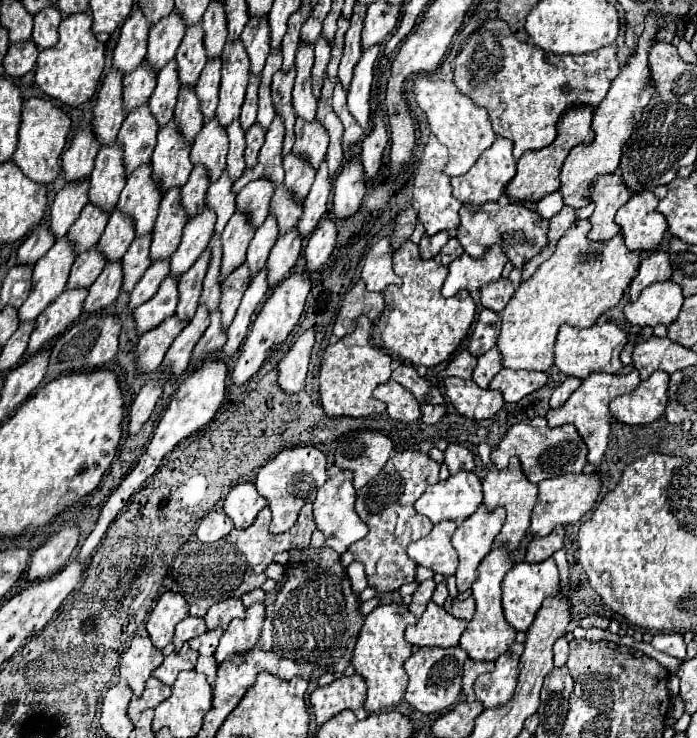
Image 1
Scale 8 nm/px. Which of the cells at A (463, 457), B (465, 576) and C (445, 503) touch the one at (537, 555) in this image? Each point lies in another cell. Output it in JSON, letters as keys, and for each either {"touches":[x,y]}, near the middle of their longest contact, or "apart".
{"A":"apart","B":"apart","C":"apart"}

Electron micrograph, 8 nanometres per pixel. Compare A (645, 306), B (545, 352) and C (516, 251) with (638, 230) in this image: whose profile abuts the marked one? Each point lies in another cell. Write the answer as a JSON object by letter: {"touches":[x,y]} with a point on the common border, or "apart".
{"A":"apart","B":{"touches":[626,246]},"C":"apart"}

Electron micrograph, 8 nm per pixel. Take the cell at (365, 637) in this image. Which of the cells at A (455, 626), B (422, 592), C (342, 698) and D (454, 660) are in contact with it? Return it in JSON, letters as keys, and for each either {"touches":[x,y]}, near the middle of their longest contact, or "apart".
{"A":{"touches":[405,635]},"B":{"touches":[412,612]},"C":{"touches":[366,690]},"D":{"touches":[406,675]}}

